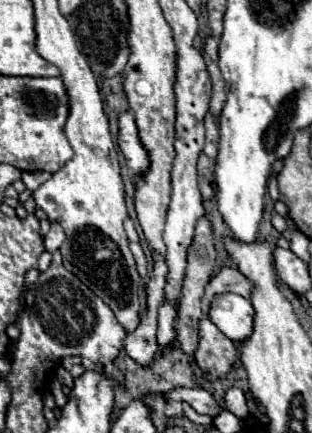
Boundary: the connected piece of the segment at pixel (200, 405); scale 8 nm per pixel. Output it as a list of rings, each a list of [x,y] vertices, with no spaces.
[[[176,387],[176,389],[170,389],[162,395],[166,401],[186,401],[194,407],[196,413],[204,413],[204,415],[210,415],[210,417],[216,417],[222,409],[220,405],[216,405],[214,397],[204,391],[204,389],[188,389],[188,387]]]

